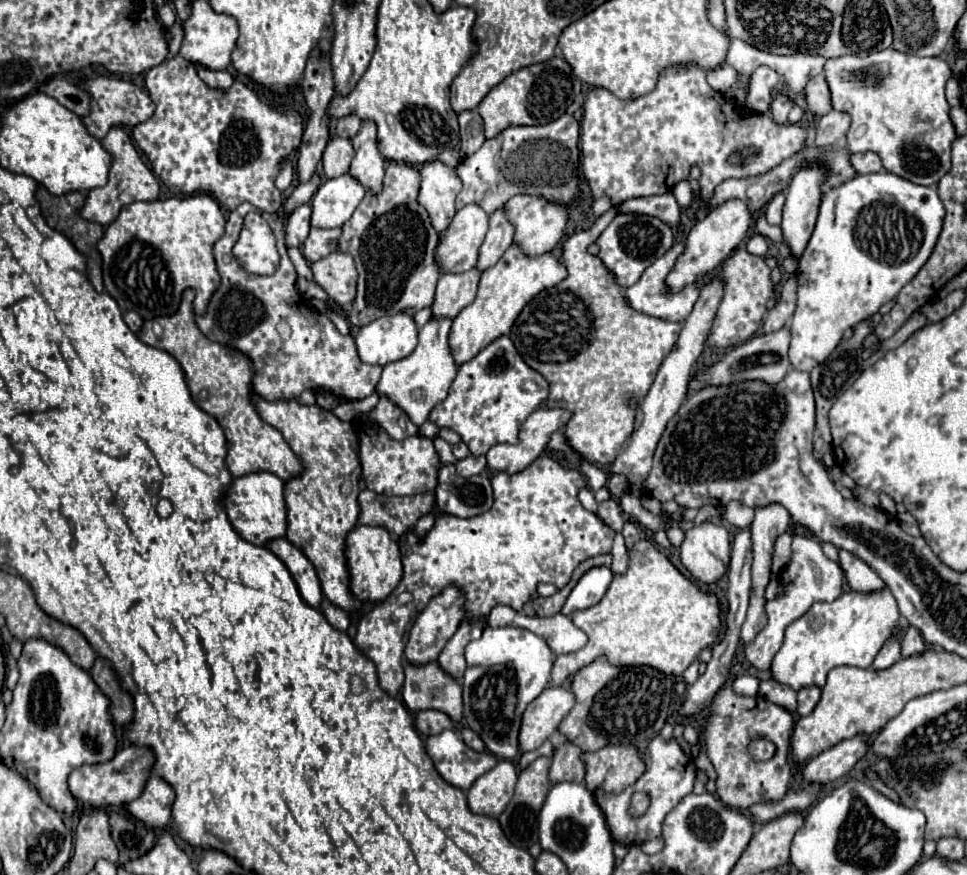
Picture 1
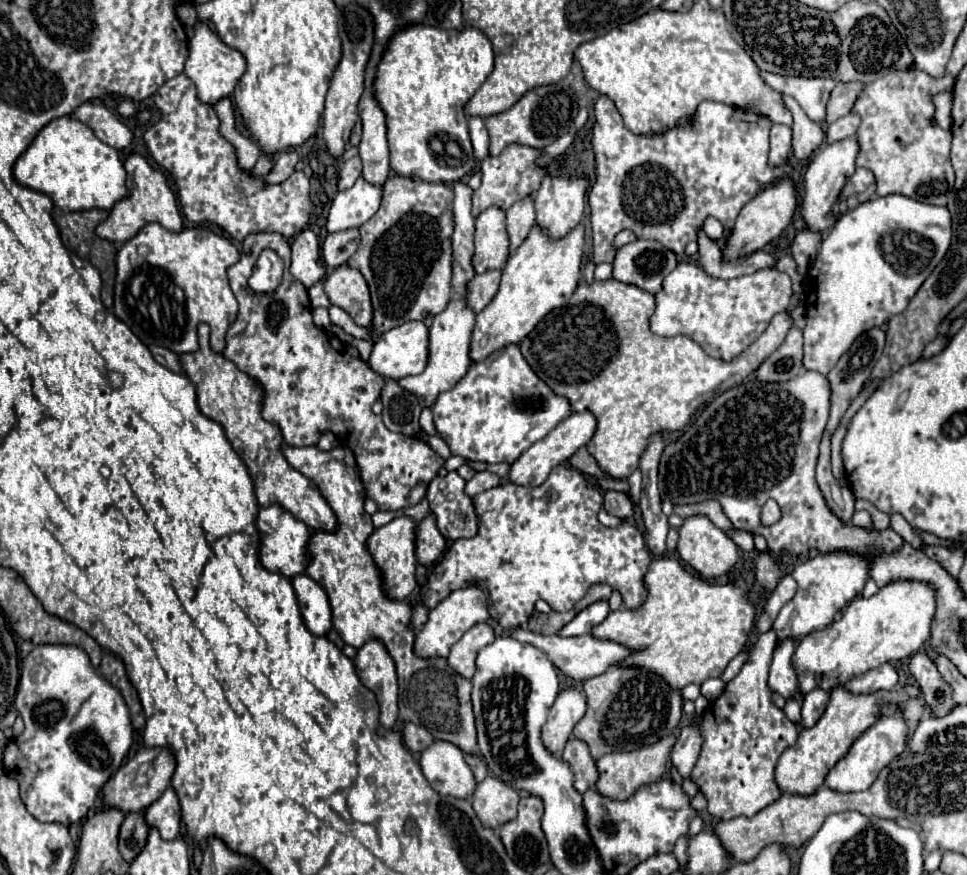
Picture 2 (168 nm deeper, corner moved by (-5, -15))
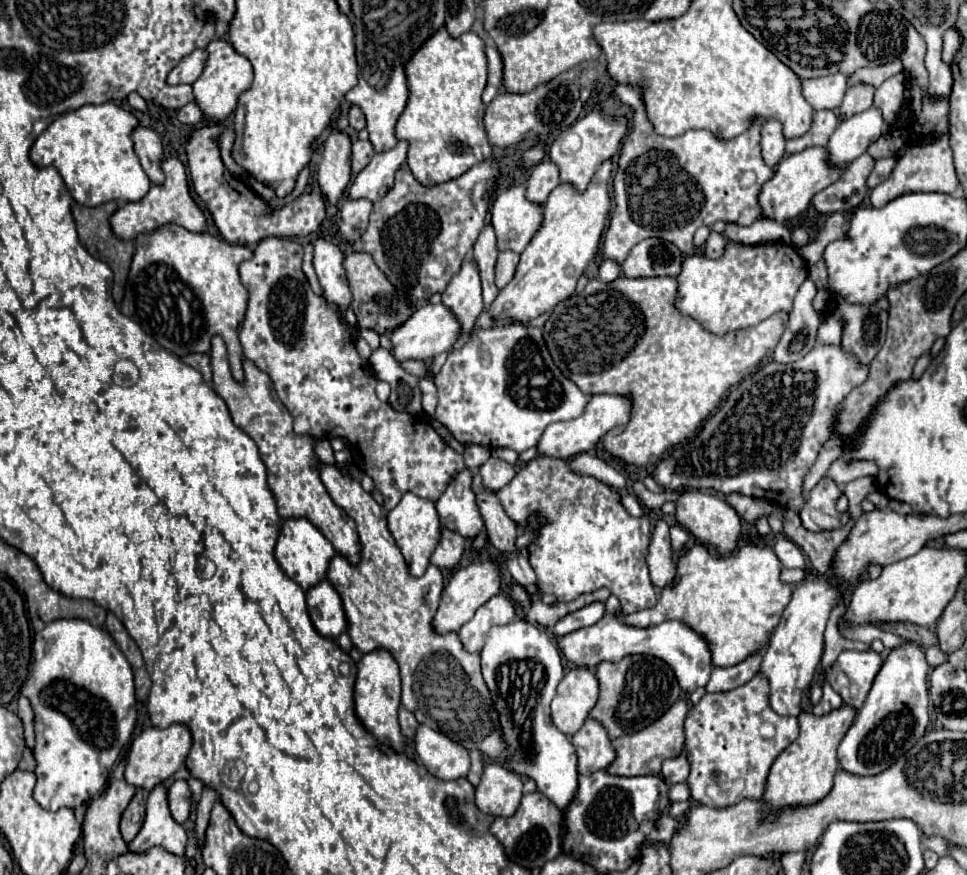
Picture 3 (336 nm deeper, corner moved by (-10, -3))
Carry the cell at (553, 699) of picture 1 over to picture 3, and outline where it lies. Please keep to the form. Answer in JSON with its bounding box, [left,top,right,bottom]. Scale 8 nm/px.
[552,668,598,734]

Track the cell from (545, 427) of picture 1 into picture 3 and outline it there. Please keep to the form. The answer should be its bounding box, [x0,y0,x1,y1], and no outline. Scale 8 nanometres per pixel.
[538,394,632,460]

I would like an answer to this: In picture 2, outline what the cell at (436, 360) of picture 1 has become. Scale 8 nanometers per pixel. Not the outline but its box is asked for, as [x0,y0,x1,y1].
[399,298,475,408]

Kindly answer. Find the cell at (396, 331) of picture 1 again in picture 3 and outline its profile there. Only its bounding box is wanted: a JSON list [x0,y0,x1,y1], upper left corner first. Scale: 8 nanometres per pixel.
[390,304,460,360]

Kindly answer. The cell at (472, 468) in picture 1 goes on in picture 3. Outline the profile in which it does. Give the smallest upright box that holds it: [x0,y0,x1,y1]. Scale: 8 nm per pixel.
[480,458,516,492]

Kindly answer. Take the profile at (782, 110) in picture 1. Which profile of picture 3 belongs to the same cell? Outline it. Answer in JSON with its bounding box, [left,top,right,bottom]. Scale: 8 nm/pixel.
[760,120,786,168]

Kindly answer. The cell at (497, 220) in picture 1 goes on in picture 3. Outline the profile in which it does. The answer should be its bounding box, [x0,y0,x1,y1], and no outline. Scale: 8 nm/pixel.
[526,158,560,202]

